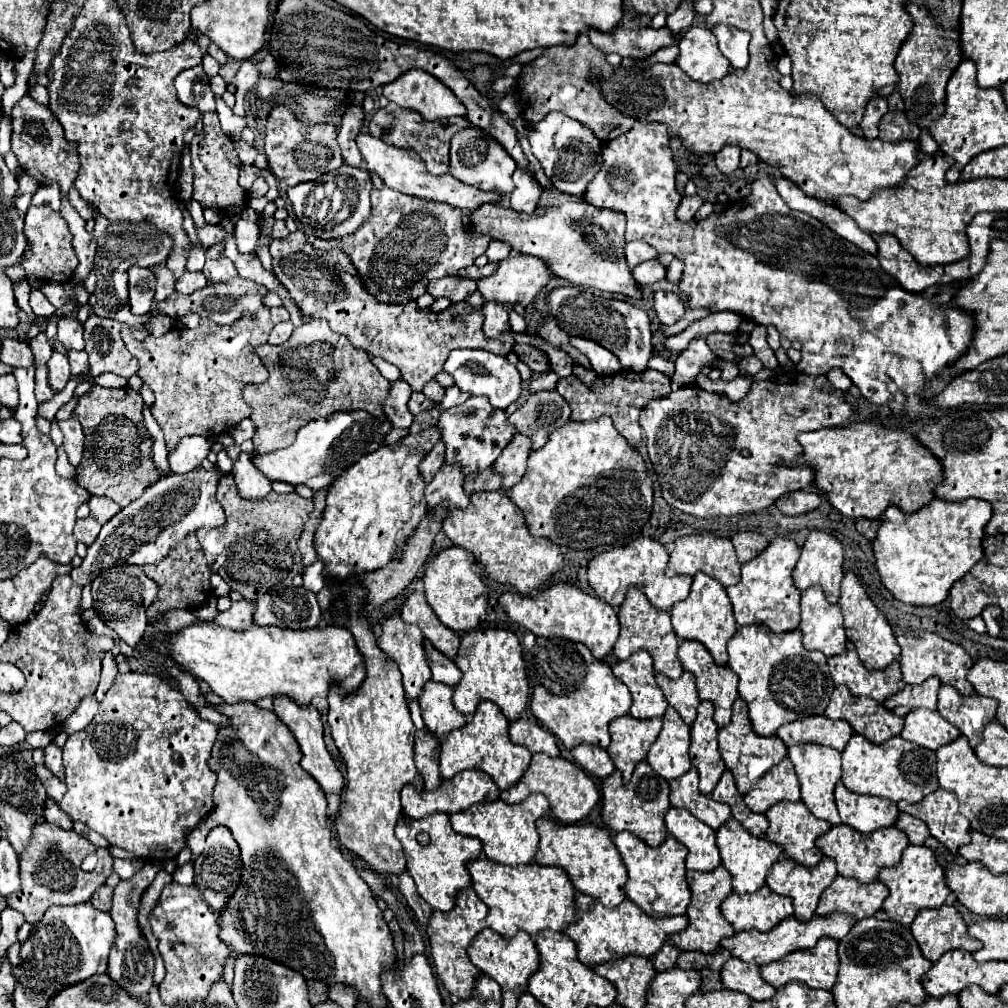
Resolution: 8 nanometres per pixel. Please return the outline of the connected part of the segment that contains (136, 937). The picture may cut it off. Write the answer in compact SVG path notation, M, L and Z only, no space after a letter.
M146 863L132 879L122 881L114 889L114 905L112 905L112 919L116 923L116 941L110 951L110 961L108 961L108 975L112 981L116 981L122 989L126 989L132 997L144 997L148 995L152 987L152 973L154 973L154 957L146 945L146 939L140 933L138 921L136 921L136 911L140 903L140 895L146 891L146 887L152 883L156 873L162 869L162 863Z

